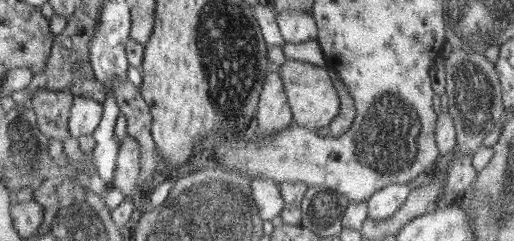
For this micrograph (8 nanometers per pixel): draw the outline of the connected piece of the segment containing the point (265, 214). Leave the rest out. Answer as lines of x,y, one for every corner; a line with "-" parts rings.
261,178
251,179
249,189
261,220
271,222
275,217
280,216
285,203
277,183

